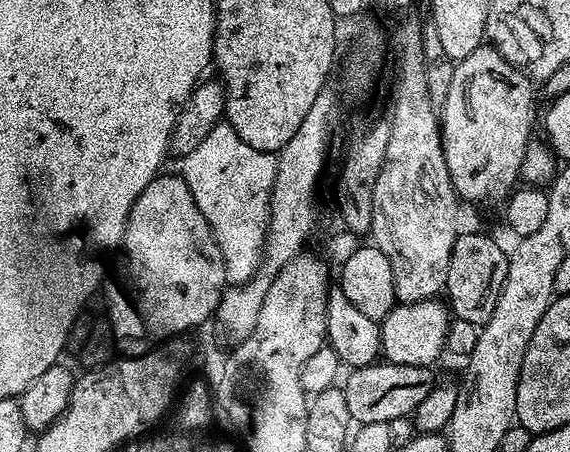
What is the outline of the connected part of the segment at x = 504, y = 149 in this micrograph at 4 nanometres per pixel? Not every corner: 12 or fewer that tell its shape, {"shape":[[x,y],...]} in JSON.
{"shape":[[490,45],[441,108],[462,202],[502,204],[536,126],[532,80]]}

